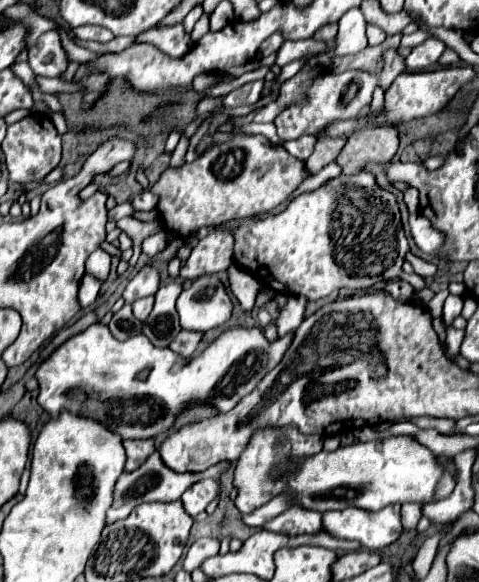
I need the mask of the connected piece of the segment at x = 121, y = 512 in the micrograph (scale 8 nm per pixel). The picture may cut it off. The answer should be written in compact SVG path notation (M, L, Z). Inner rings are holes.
M152 454L138 470L134 470L134 472L124 472L120 478L118 478L118 482L116 482L116 486L114 486L114 502L112 502L112 506L110 506L110 510L106 512L106 524L112 524L112 522L118 522L118 520L122 520L122 518L126 518L128 514L130 514L130 510L134 508L134 506L138 506L138 504L144 504L144 502L172 502L172 500L178 500L182 494L184 494L184 490L188 488L188 486L192 486L194 482L198 482L200 478L220 478L220 474L222 472L226 472L228 470L228 462L220 462L220 464L216 464L216 466L212 466L212 468L208 468L208 470L204 470L204 472L200 472L200 474L178 474L178 472L172 472L170 468L166 468L164 464L162 464L162 460L160 460L160 454Z

